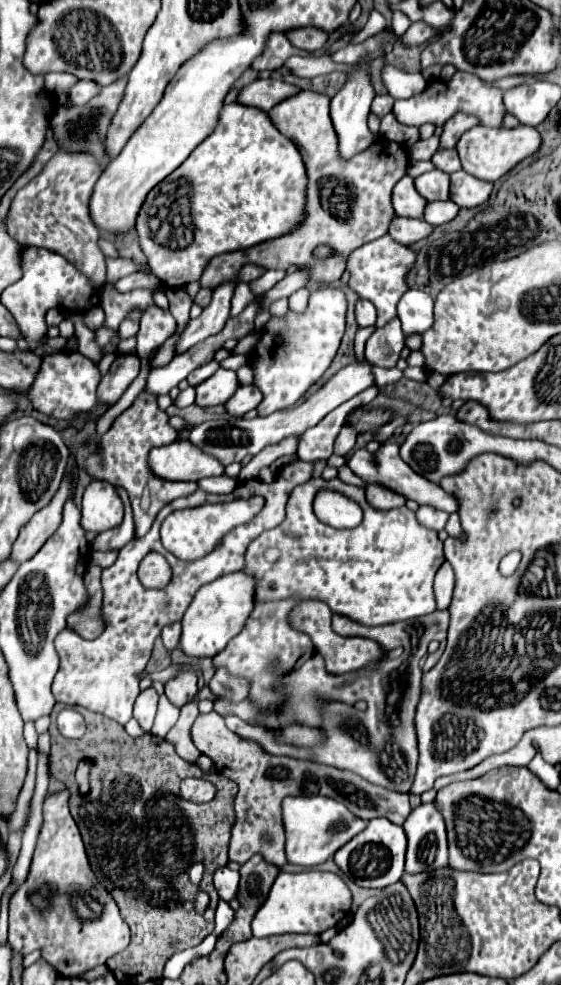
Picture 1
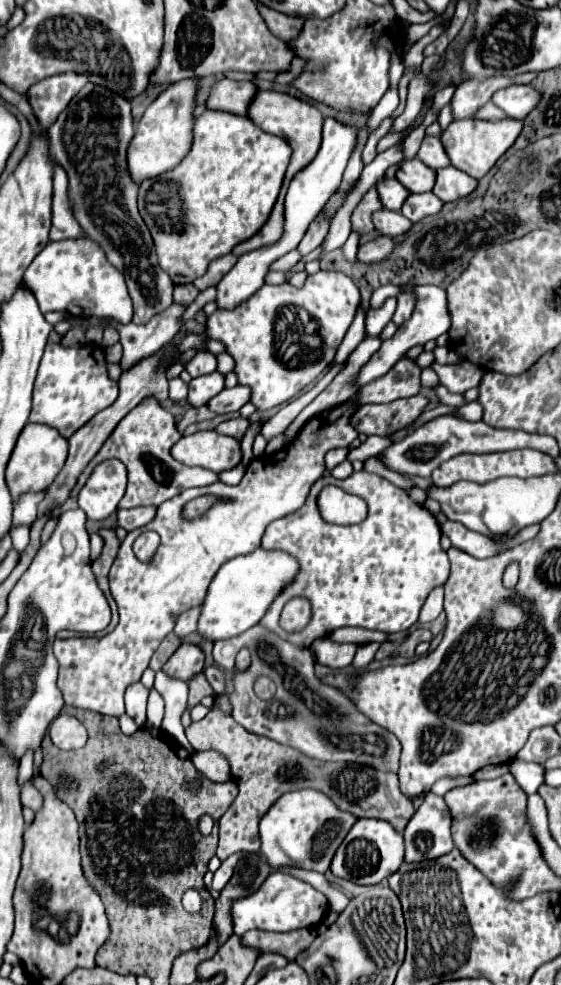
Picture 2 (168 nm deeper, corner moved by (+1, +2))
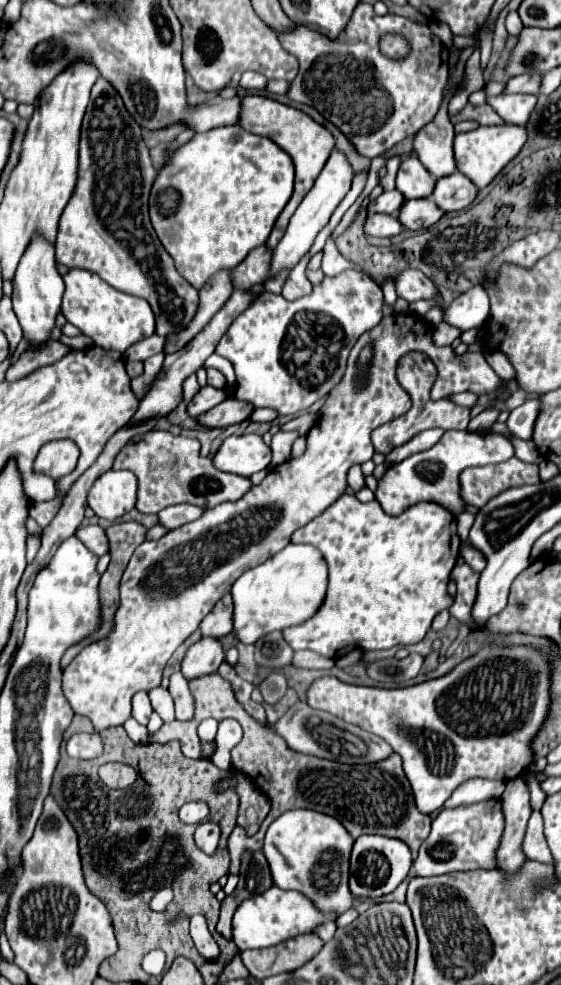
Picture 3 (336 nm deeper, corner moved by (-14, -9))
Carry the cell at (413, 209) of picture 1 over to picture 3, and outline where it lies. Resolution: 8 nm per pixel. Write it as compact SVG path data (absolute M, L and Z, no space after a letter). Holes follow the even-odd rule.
M391 190L391 192L383 192L377 198L369 200L369 212L383 212L383 214L393 214L395 210L399 210L399 206L403 204L403 194L399 194L399 190Z

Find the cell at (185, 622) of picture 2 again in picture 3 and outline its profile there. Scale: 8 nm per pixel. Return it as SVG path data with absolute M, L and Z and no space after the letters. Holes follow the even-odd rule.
M225 594L215 604L215 608L203 618L199 628L201 628L203 636L213 636L213 638L221 638L221 636L225 636L233 630L233 600L231 600L231 594Z

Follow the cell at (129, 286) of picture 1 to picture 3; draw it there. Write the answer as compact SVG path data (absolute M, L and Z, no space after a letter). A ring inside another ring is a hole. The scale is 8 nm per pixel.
M73 268L65 276L61 312L73 326L81 330L83 336L89 336L105 350L125 352L129 346L155 332L155 316L147 300L119 292L113 286L107 286L107 282L103 282L95 272L83 268Z

